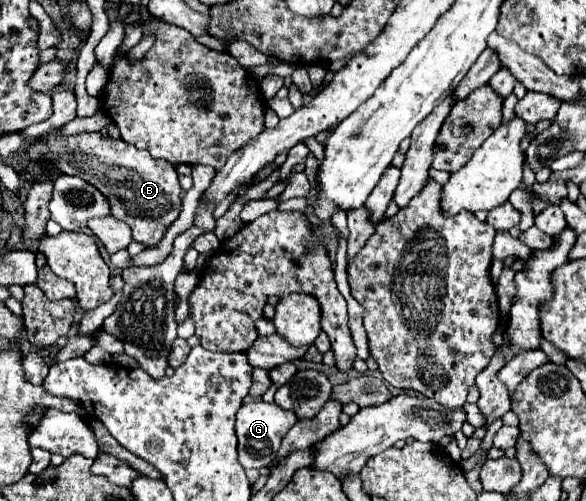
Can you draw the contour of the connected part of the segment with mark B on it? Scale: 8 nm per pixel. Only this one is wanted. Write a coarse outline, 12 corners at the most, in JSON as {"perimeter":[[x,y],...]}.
{"perimeter":[[100,133],[26,153],[92,183],[158,245],[182,209],[176,169]]}

